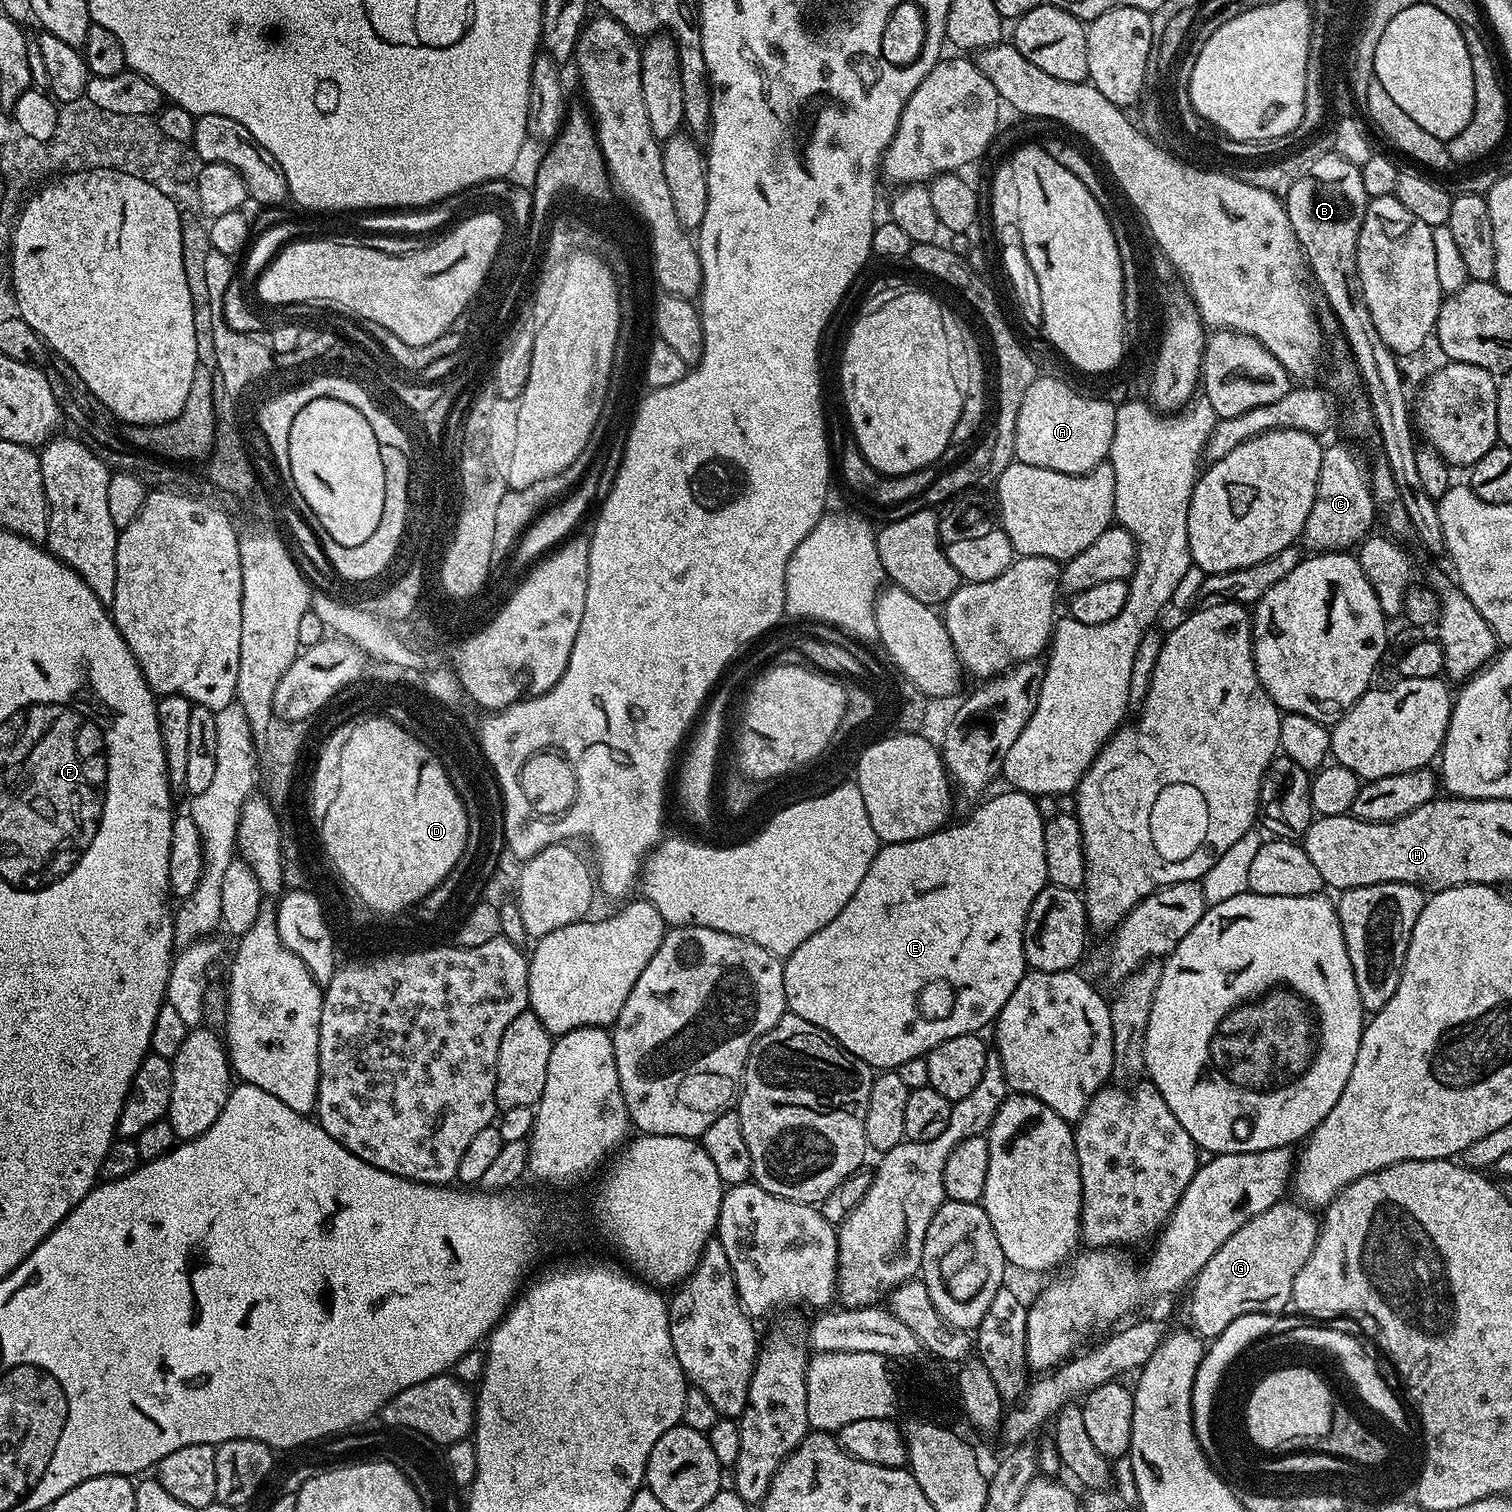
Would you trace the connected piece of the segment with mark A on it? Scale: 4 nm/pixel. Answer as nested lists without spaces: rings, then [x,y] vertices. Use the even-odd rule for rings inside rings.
[[[1037,375],[1030,390],[1026,390],[1026,398],[1022,398],[1022,406],[1018,410],[1016,460],[1030,466],[1042,466],[1046,470],[1058,470],[1062,474],[1086,474],[1094,470],[1094,466],[1105,463],[1114,442],[1116,405],[1096,396],[1075,392],[1066,381],[1056,376]]]

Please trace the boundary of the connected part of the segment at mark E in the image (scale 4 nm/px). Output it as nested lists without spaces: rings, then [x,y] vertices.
[[[1003,791],[997,796],[989,795],[983,803],[976,806],[981,808],[974,809],[972,817],[962,821],[961,824],[952,822],[929,836],[881,846],[874,862],[870,862],[870,870],[866,870],[866,878],[858,882],[854,898],[846,902],[838,918],[822,926],[818,934],[810,934],[810,938],[806,938],[806,942],[802,942],[802,946],[798,946],[798,950],[791,952],[783,961],[784,1003],[787,1011],[793,1012],[798,1018],[806,1018],[806,1022],[814,1022],[814,1026],[826,1030],[826,1034],[836,1039],[847,1052],[862,1058],[862,1062],[866,1062],[874,1070],[895,1070],[902,1062],[910,1062],[910,1058],[927,1057],[933,1048],[937,1048],[950,1038],[983,1033],[983,1028],[987,1024],[989,1027],[995,1021],[1002,1006],[1006,1006],[1010,994],[1014,994],[1014,986],[1018,986],[1018,982],[1022,982],[1024,977],[1026,918],[1030,914],[1034,898],[1038,898],[1038,894],[1049,883],[1044,841],[1045,813],[1040,813],[1040,808],[1036,805],[1039,803],[1028,793]]]

